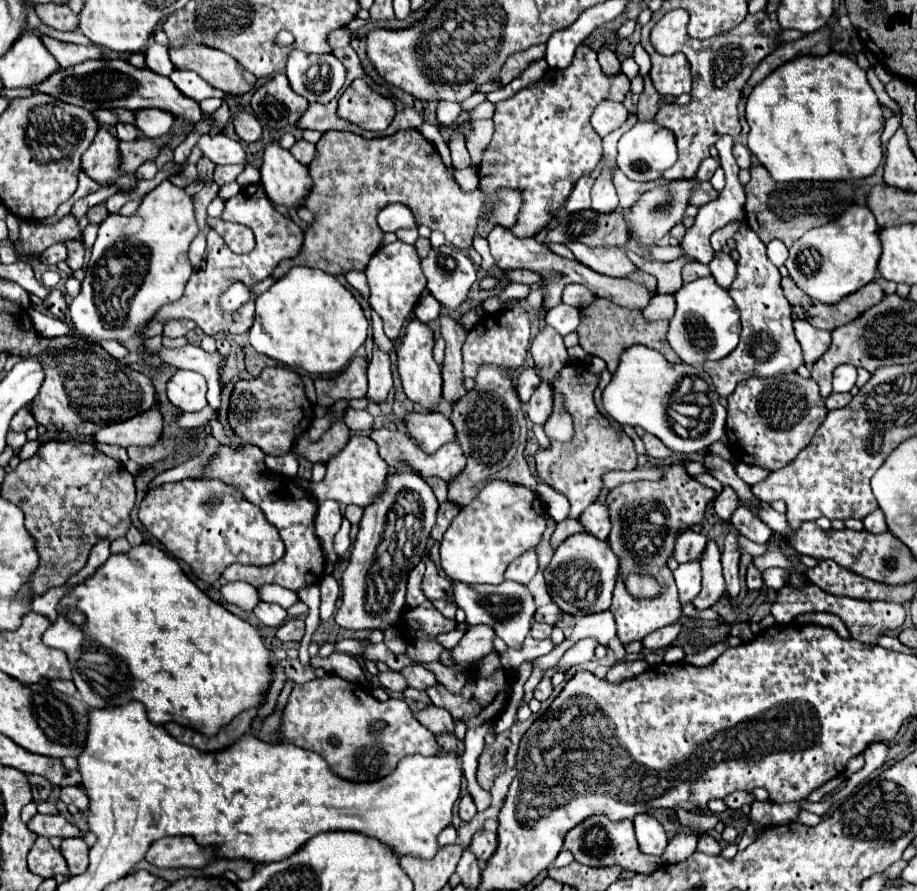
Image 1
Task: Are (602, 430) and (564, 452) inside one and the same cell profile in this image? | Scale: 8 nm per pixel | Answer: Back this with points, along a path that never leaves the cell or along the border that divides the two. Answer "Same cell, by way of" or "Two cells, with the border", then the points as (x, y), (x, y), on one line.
Same cell, by way of (593, 442)

